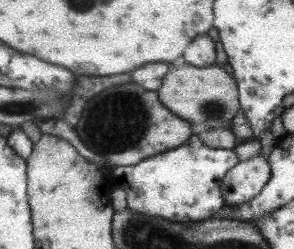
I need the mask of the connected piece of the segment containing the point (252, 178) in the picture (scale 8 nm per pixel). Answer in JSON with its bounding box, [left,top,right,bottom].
[222,154,271,206]

